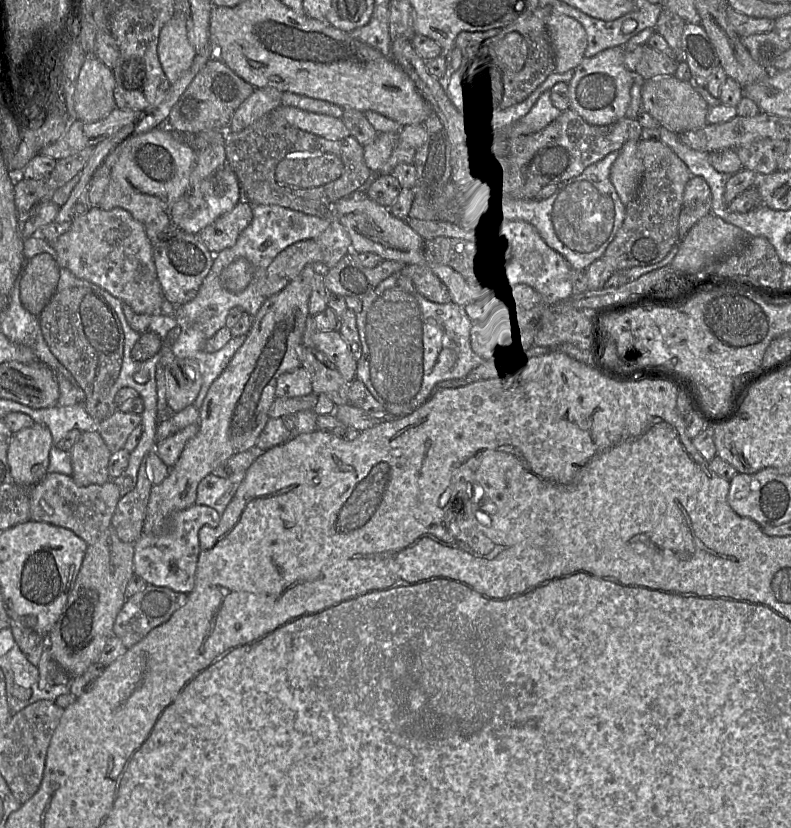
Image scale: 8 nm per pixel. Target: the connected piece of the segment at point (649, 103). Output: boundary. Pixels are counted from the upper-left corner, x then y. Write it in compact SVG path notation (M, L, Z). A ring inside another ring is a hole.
M659 76L642 81L642 111L645 111L660 127L680 134L704 127L709 105L693 88L690 81L681 81L676 76Z

